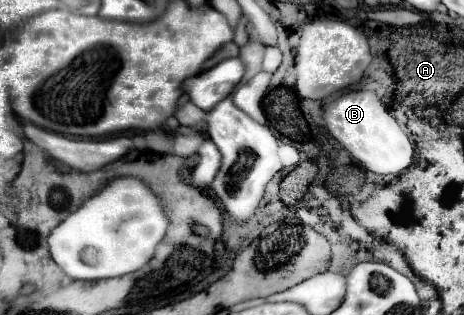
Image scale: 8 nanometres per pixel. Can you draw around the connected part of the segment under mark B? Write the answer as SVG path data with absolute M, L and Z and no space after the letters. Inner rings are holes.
M353 90L325 106L327 132L365 168L375 174L401 174L413 164L415 144L403 126L391 116L381 98L371 90ZM403 152L403 154L401 154ZM403 156L403 162L399 162Z

